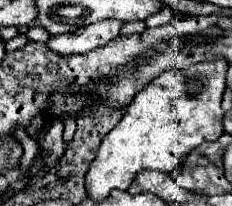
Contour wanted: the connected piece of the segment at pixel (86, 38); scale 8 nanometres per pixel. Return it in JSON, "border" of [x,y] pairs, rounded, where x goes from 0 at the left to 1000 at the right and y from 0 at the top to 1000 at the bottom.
{"border":[[[427,102],[332,141],[323,160],[237,170],[203,199],[203,228],[246,267],[341,267],[461,218],[513,170],[522,102]]]}

